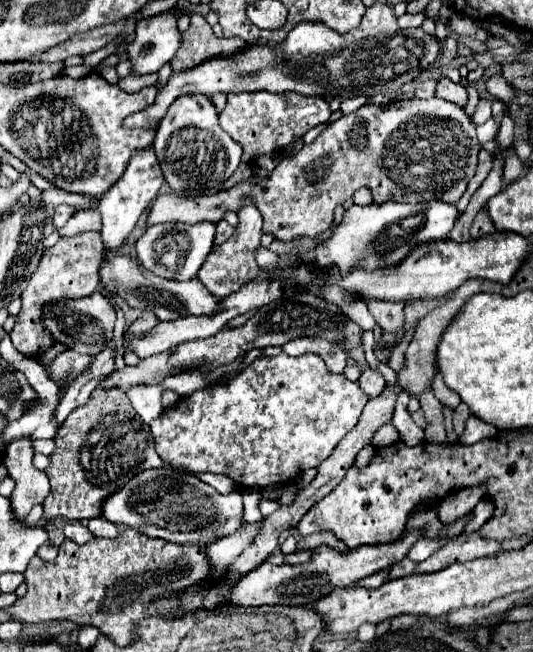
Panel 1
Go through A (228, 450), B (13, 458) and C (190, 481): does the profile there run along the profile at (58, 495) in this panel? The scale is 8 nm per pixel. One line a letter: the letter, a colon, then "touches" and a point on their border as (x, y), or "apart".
A: touches (154, 445)
B: touches (50, 486)
C: touches (127, 483)

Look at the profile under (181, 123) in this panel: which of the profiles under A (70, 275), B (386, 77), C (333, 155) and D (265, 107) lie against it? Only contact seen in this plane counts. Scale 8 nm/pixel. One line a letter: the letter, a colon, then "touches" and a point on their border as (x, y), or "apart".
A: apart
B: touches (177, 98)
C: touches (195, 193)
D: touches (230, 137)

